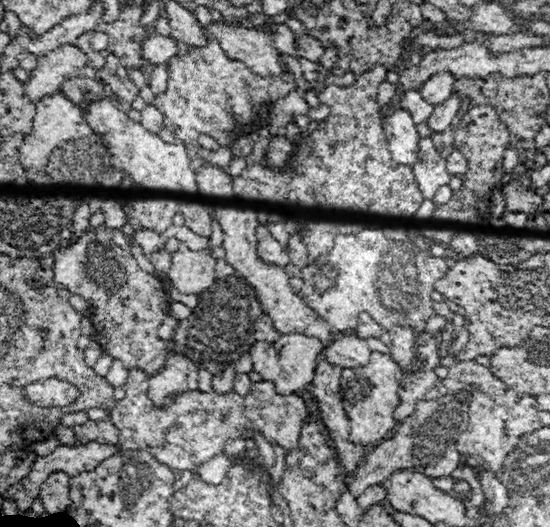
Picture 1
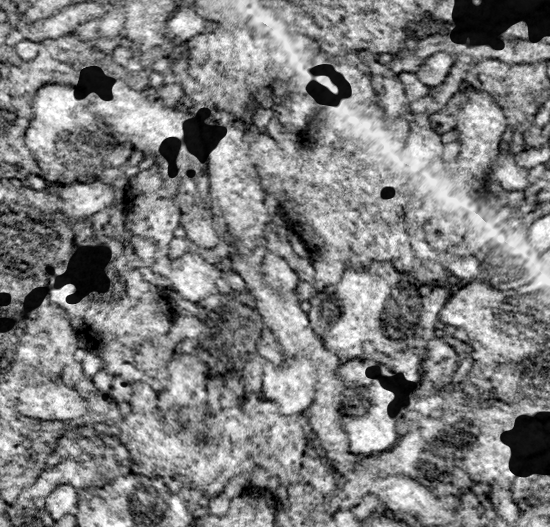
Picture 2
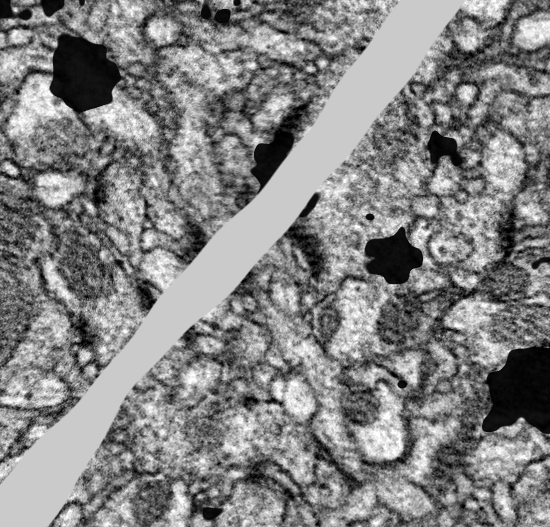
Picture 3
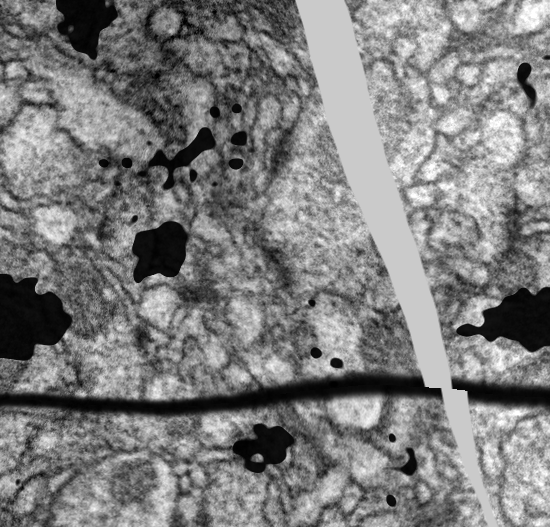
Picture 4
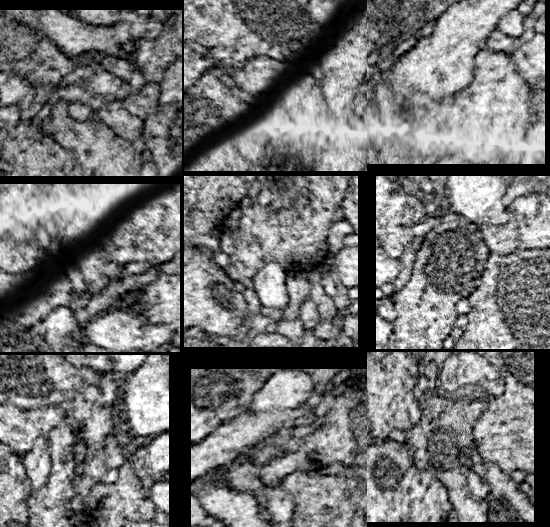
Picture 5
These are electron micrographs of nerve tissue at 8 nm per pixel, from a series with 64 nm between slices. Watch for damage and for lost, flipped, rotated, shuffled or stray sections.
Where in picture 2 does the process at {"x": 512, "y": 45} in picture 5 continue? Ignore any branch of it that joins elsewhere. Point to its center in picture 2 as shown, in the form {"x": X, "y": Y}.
{"x": 66, "y": 75}

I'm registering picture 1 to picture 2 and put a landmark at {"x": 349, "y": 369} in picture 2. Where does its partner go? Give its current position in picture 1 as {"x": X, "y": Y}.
{"x": 344, "y": 344}

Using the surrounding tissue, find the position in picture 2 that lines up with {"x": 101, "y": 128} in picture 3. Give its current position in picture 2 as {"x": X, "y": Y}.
{"x": 128, "y": 135}

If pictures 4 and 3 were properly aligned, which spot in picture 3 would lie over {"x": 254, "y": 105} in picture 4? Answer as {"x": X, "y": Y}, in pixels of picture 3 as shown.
{"x": 259, "y": 97}

